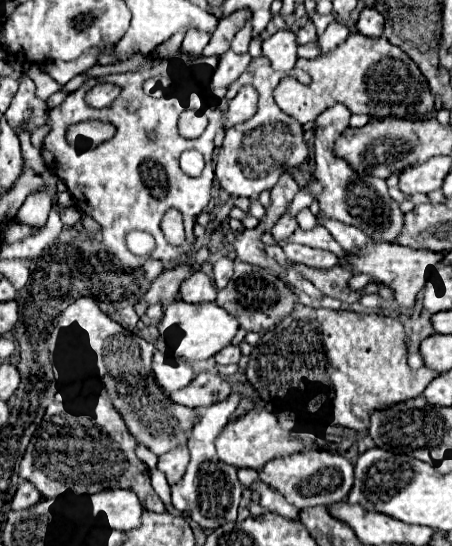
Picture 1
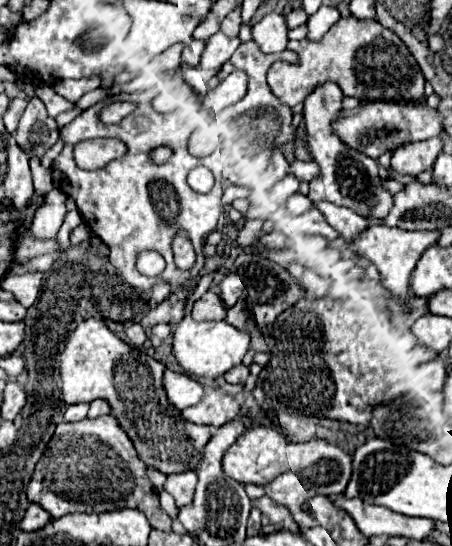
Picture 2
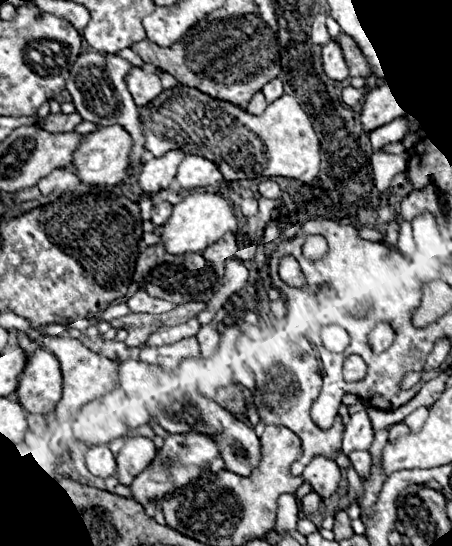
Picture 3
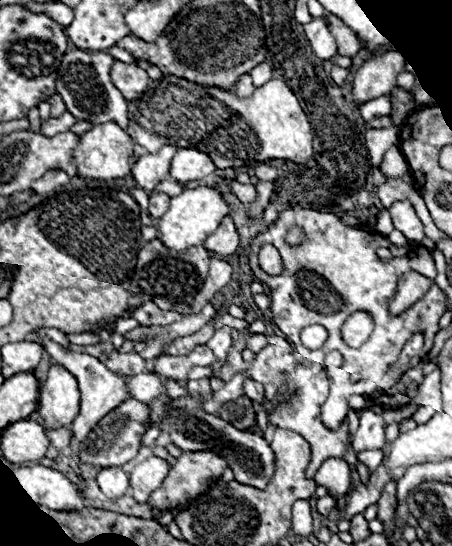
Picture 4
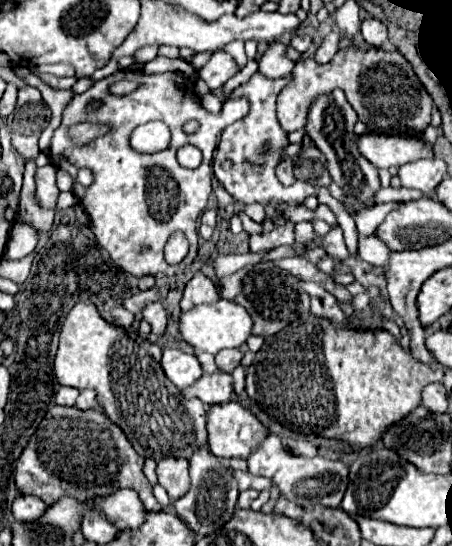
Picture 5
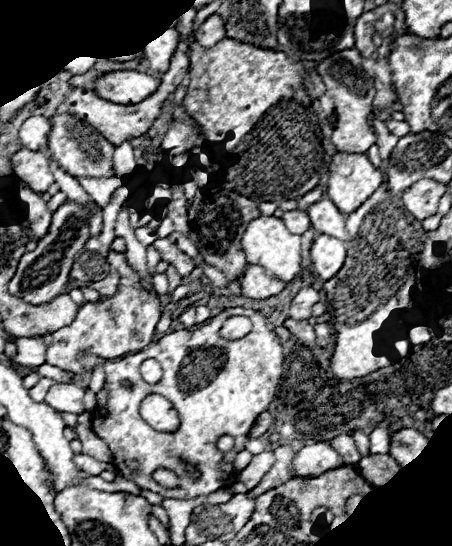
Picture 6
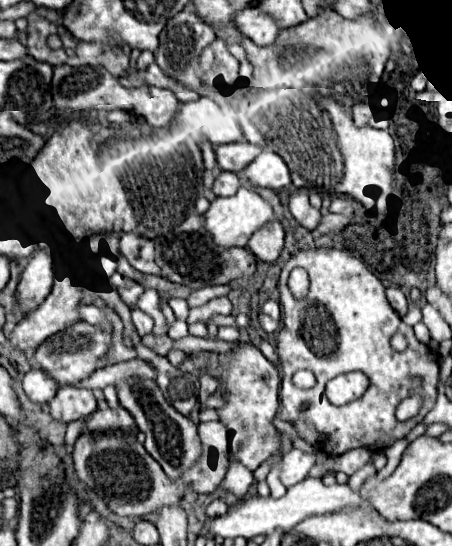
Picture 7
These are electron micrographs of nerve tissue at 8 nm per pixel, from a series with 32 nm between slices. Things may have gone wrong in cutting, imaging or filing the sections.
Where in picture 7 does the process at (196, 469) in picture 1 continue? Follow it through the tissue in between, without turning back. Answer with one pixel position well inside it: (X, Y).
(182, 37)

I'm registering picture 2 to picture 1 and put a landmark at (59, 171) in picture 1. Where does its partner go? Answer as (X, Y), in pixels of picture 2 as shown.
(68, 190)

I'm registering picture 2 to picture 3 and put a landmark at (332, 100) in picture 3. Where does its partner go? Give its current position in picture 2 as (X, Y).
(33, 372)

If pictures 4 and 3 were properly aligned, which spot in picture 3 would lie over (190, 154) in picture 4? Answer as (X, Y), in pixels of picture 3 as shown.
(196, 164)

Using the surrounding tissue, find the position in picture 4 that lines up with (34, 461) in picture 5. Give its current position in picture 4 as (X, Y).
(245, 2)

